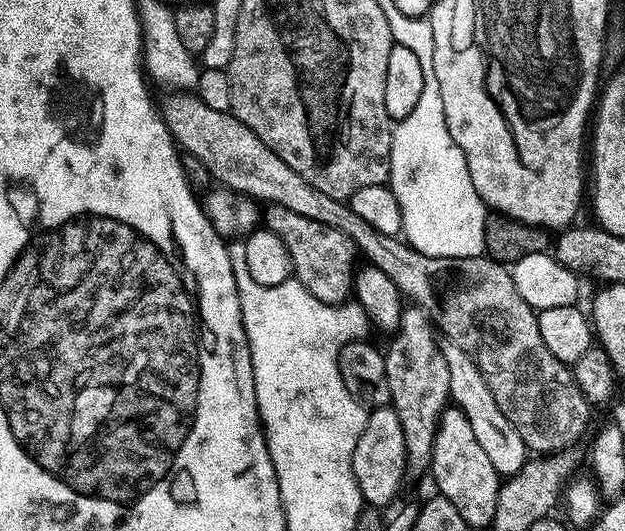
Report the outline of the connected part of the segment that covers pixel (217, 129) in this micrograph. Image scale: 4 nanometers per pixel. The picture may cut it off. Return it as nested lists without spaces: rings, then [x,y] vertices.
[[[170,92],[167,98],[160,102],[160,113],[166,122],[166,127],[170,129],[170,135],[173,136],[175,142],[185,153],[196,156],[196,160],[200,160],[200,164],[204,164],[204,168],[208,168],[211,179],[215,183],[221,184],[225,189],[234,191],[235,194],[245,194],[248,198],[253,198],[262,204],[271,206],[283,206],[289,208],[292,212],[300,212],[300,216],[308,216],[312,220],[316,220],[320,224],[328,224],[328,228],[336,228],[340,232],[344,232],[354,242],[355,251],[359,255],[366,257],[365,261],[369,265],[380,268],[380,272],[384,272],[384,276],[392,279],[392,284],[396,284],[396,288],[403,296],[405,296],[413,305],[422,307],[427,314],[430,315],[433,325],[439,331],[446,333],[445,337],[449,341],[455,342],[460,348],[464,348],[464,352],[468,352],[468,356],[472,356],[472,360],[480,368],[480,372],[484,376],[484,380],[488,384],[488,388],[492,388],[492,396],[496,396],[496,404],[500,404],[500,412],[504,412],[504,416],[508,416],[508,420],[512,424],[512,428],[516,428],[516,432],[520,432],[520,440],[524,440],[527,451],[533,452],[538,456],[548,454],[556,454],[563,450],[569,450],[578,441],[582,433],[586,430],[586,425],[590,422],[590,410],[592,404],[584,396],[584,392],[580,392],[580,388],[574,379],[574,371],[569,365],[560,360],[556,360],[556,356],[552,356],[552,352],[548,352],[548,344],[544,344],[544,340],[540,336],[540,328],[538,327],[538,315],[534,308],[530,307],[520,296],[517,291],[516,284],[513,282],[511,271],[507,269],[501,262],[495,262],[489,256],[481,258],[441,258],[440,256],[424,256],[420,252],[416,252],[411,248],[410,243],[398,236],[384,236],[384,232],[376,232],[376,228],[372,228],[372,224],[365,222],[361,216],[356,216],[356,212],[352,212],[349,201],[341,198],[333,198],[325,192],[320,192],[316,188],[312,188],[312,184],[308,184],[308,180],[304,180],[304,176],[300,176],[300,172],[292,172],[292,168],[288,168],[288,164],[284,164],[284,160],[280,160],[280,156],[276,156],[276,152],[272,152],[272,148],[268,148],[268,144],[264,144],[264,140],[260,140],[260,136],[256,136],[256,132],[252,132],[252,128],[244,125],[239,118],[235,118],[229,112],[216,112],[216,108],[208,108],[208,104],[204,104],[198,99],[197,93],[194,92]]]

